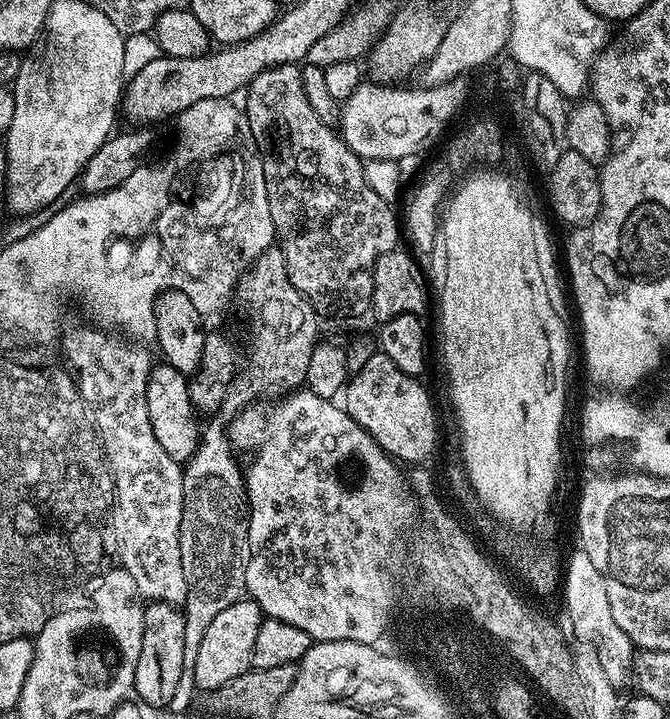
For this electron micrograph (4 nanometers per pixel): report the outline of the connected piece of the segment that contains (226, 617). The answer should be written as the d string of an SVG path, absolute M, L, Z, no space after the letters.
M245 598L234 602L234 606L226 606L226 610L222 610L222 614L216 615L214 622L206 626L202 646L198 646L198 662L194 662L194 682L201 693L218 691L252 668L254 642L258 639L261 619L261 609L256 601Z

